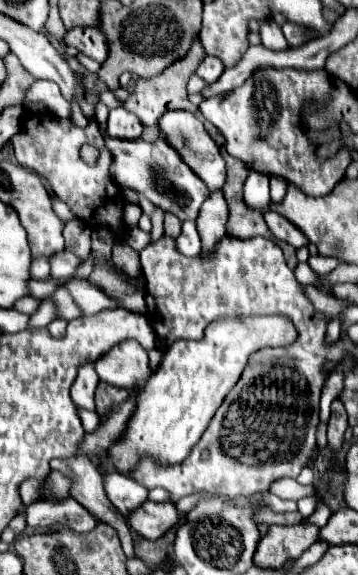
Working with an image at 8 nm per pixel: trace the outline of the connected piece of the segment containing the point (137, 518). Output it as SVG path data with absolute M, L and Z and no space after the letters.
M146 501L136 511L130 513L132 529L146 539L162 537L172 525L178 523L178 519L180 519L180 513L174 503Z

